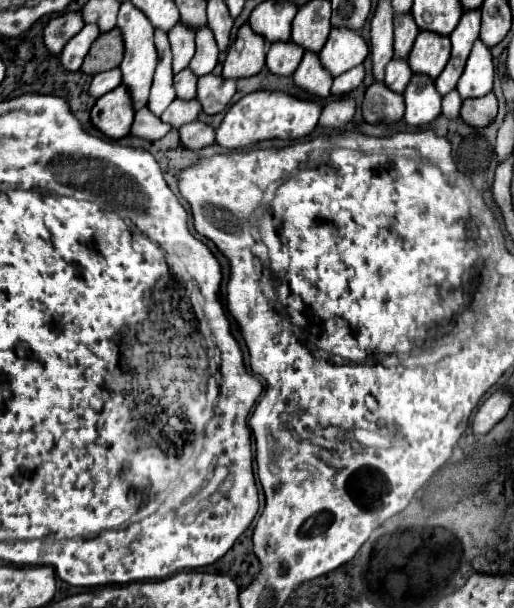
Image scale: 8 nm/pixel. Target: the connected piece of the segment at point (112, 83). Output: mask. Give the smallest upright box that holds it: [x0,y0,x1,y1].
[88,69,122,99]

